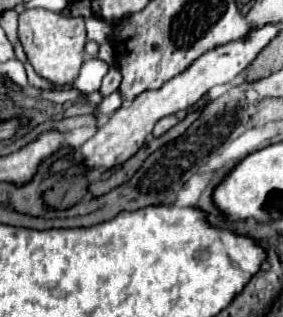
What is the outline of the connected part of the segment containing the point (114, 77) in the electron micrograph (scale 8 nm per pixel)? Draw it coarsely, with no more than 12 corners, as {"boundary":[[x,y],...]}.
{"boundary":[[111,66],[101,84],[101,94],[109,96],[121,86],[121,70]]}

